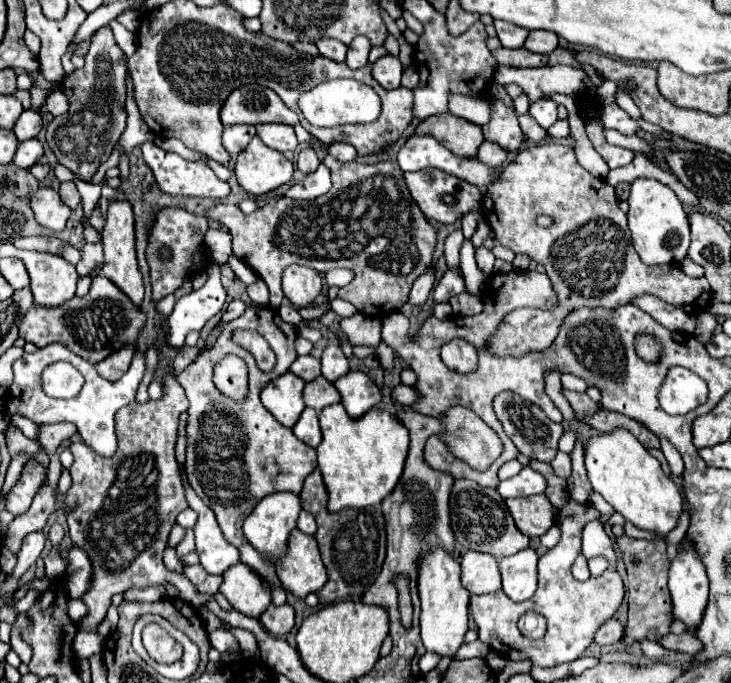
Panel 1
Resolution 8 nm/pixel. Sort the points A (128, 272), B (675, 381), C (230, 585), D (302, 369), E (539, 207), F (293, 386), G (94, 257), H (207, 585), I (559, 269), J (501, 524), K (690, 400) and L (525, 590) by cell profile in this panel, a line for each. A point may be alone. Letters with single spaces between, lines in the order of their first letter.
A
B K
C
D
E I
F
G
H
J
L

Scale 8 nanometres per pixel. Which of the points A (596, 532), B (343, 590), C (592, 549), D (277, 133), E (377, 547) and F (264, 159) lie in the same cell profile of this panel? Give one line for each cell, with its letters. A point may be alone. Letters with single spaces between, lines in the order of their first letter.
A C
B E
D
F

